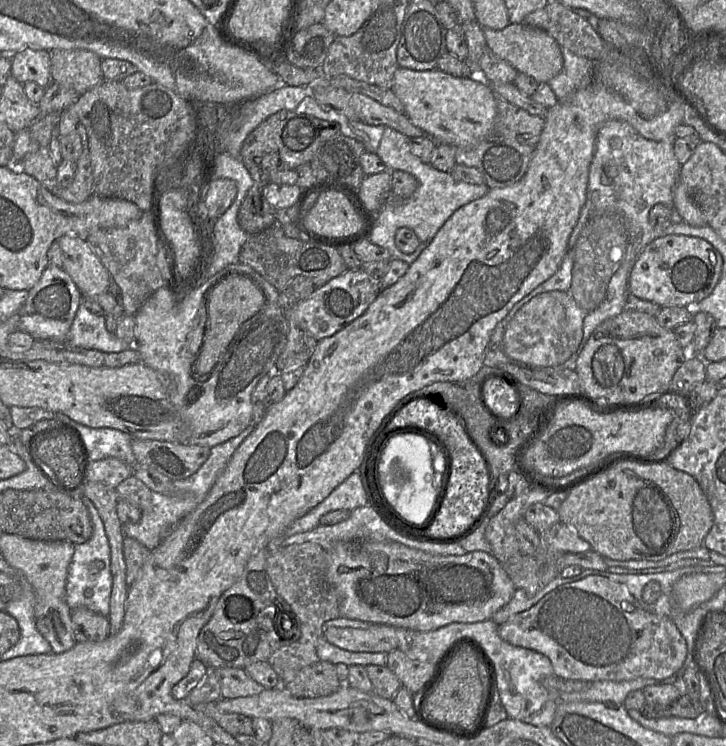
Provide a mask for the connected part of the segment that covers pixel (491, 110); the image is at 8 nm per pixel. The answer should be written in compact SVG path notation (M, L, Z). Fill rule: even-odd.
M398 67L392 90L405 108L411 123L438 143L472 148L493 133L498 98L490 85L478 76L460 78L439 68L418 71Z

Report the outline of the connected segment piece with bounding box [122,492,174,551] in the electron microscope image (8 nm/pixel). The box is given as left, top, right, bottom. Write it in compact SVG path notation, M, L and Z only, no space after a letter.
M152 492L151 510L143 510L138 523L122 524L122 529L125 536L134 538L152 551L174 529L167 527L169 522L171 522L171 501L164 494Z

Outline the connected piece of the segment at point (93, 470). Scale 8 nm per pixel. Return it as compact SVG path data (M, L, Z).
M108 457L99 461L89 462L86 482L98 482L108 487L116 488L133 474L133 467L117 458Z

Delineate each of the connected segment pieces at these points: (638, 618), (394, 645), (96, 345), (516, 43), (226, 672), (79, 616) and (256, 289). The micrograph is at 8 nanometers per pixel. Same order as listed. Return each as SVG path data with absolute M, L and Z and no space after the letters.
M598 575L557 587L530 609L500 624L498 632L504 641L512 645L548 657L556 676L586 682L622 682L639 678L661 681L676 675L683 668L688 654L686 640L669 617L646 611L624 584Z
M372 624L365 629L327 627L324 637L329 643L353 652L389 653L398 648L396 628L384 624Z
M82 296L82 302L77 310L71 328L63 343L68 343L72 346L82 347L86 349L99 350L101 352L121 352L133 347L133 344L128 344L125 341L116 337L114 333L110 333L106 329L106 318L104 316L96 315L92 313L84 303Z
M510 23L501 30L482 29L488 49L511 64L519 73L526 74L539 83L548 83L563 68L561 47L553 37L540 28L524 23Z
M220 668L215 671L220 681L222 698L234 699L253 696L265 689L264 686L252 679L245 669Z
M87 608L72 610L71 622L77 643L102 642L109 636L108 616L100 615Z
M232 274L211 291L207 303L207 326L202 347L195 358L195 376L208 376L225 354L242 324L256 315L265 304L264 291L245 275Z

